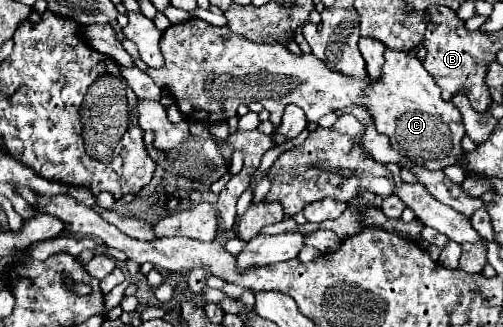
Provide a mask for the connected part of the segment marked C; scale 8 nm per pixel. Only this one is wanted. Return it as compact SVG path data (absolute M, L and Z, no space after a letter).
M201 19L171 25L161 37L161 51L165 53L165 69L147 69L147 75L151 75L159 87L171 91L179 109L191 121L211 125L233 117L239 105L261 101L271 113L269 121L277 128L289 103L299 105L307 113L307 119L315 123L323 115L355 103L373 113L377 131L387 135L393 149L411 159L415 167L439 171L449 165L459 165L469 173L461 147L465 127L459 109L441 99L441 91L423 63L405 51L387 49L381 81L377 83L368 77L341 77L341 73L329 71L315 55L299 57L277 43L245 41L245 37L237 37L229 27L215 27Z

